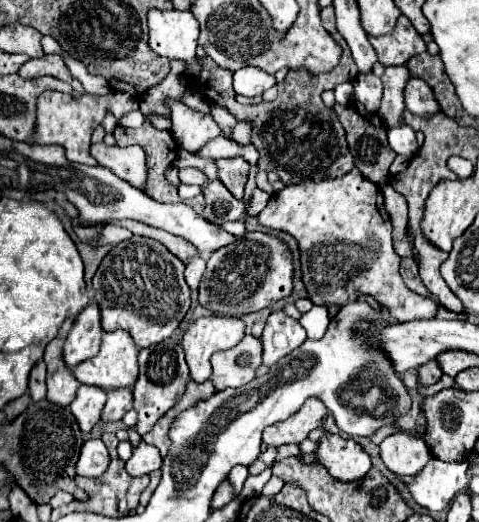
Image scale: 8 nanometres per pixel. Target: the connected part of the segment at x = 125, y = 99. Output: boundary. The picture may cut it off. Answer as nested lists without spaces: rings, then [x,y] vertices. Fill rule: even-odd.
[[[43,92],[37,98],[37,120],[35,120],[35,130],[29,138],[31,144],[57,144],[65,148],[65,156],[69,162],[79,162],[87,166],[97,166],[95,158],[89,154],[91,146],[91,132],[101,124],[103,116],[107,110],[111,110],[117,120],[123,114],[129,114],[131,110],[137,110],[137,98],[131,94],[121,94],[121,92],[111,92],[107,96],[95,96],[95,94],[83,94],[81,98],[73,98],[61,92]]]

